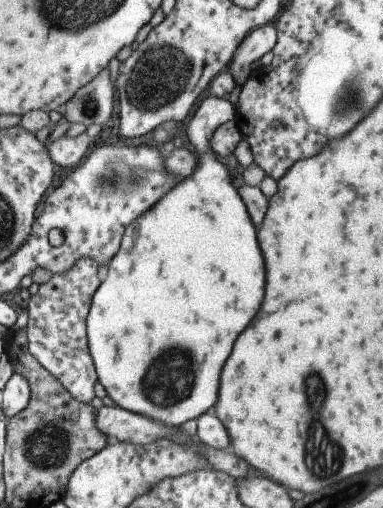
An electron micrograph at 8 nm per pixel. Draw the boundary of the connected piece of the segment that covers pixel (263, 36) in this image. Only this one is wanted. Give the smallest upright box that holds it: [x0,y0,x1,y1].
[226,22,276,86]

